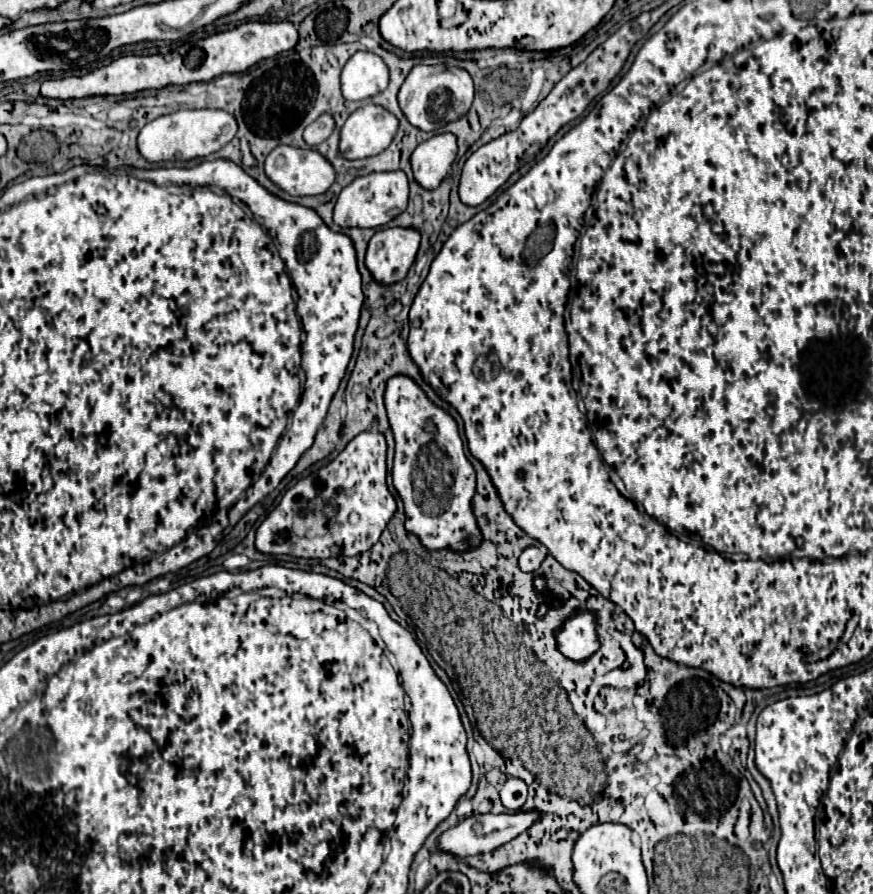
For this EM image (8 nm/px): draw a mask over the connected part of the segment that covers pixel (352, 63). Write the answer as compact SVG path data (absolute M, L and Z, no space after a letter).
M369 51L355 53L341 71L341 91L347 101L361 101L381 93L389 83L389 69Z

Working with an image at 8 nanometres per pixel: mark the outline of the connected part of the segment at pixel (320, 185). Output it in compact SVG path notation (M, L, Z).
M279 145L277 149L273 149L267 155L265 175L279 189L283 189L285 193L289 193L293 197L297 197L297 195L321 195L335 181L335 171L323 155L319 155L313 149L295 149L295 147L289 147L289 145Z

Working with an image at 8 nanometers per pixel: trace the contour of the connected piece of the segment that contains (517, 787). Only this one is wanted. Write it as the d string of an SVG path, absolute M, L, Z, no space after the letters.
M509 777L501 787L501 803L509 811L519 811L527 801L527 785L521 779Z

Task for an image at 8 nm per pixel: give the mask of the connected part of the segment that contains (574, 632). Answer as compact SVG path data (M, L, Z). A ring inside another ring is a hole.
M577 609L557 631L555 639L559 643L559 651L571 661L587 661L593 653L599 651L599 635L597 635L597 615L595 611Z

